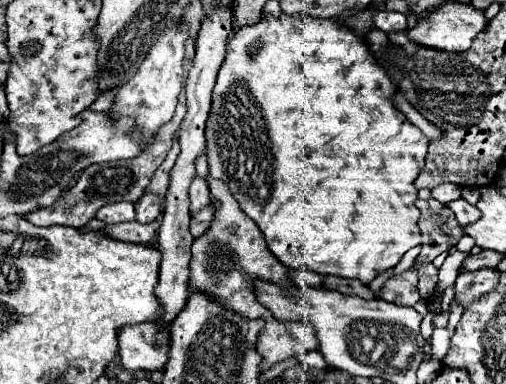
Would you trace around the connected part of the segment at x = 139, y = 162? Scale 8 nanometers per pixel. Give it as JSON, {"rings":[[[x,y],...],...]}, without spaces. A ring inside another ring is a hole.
{"rings":[[[179,104],[176,107],[175,114],[171,121],[165,123],[155,135],[153,135],[153,143],[149,147],[145,147],[145,151],[135,157],[135,159],[125,159],[125,161],[111,161],[111,163],[99,163],[99,165],[91,165],[87,167],[81,177],[77,179],[77,183],[65,191],[51,207],[39,209],[35,213],[25,215],[33,225],[41,225],[41,227],[51,227],[51,225],[69,225],[69,227],[83,227],[87,221],[91,221],[95,217],[95,213],[99,211],[99,207],[107,205],[107,203],[117,203],[117,201],[139,201],[141,195],[145,193],[145,187],[151,183],[151,177],[155,173],[155,169],[163,163],[169,147],[172,145],[173,135],[180,126],[187,111],[186,105]]]}

